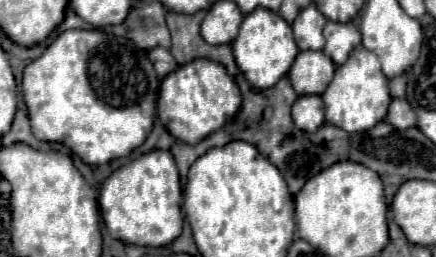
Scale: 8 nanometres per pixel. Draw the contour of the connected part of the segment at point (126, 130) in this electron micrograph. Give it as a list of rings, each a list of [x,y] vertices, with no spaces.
[[[65,30],[23,70],[31,130],[43,142],[67,146],[85,164],[129,156],[153,126],[159,78],[147,52],[129,38],[101,30]]]

